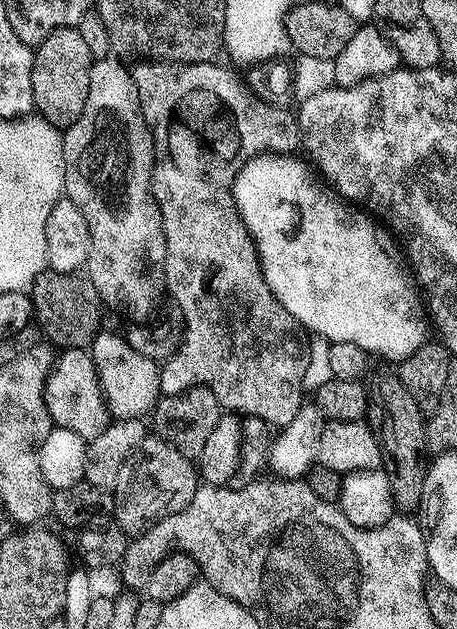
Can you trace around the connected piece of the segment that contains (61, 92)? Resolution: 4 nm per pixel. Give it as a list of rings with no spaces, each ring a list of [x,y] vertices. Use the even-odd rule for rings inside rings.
[[[64,27],[42,41],[34,50],[31,69],[36,114],[58,129],[79,121],[79,113],[83,113],[83,105],[87,105],[87,89],[91,89],[93,61],[91,49],[87,49],[77,27]]]

